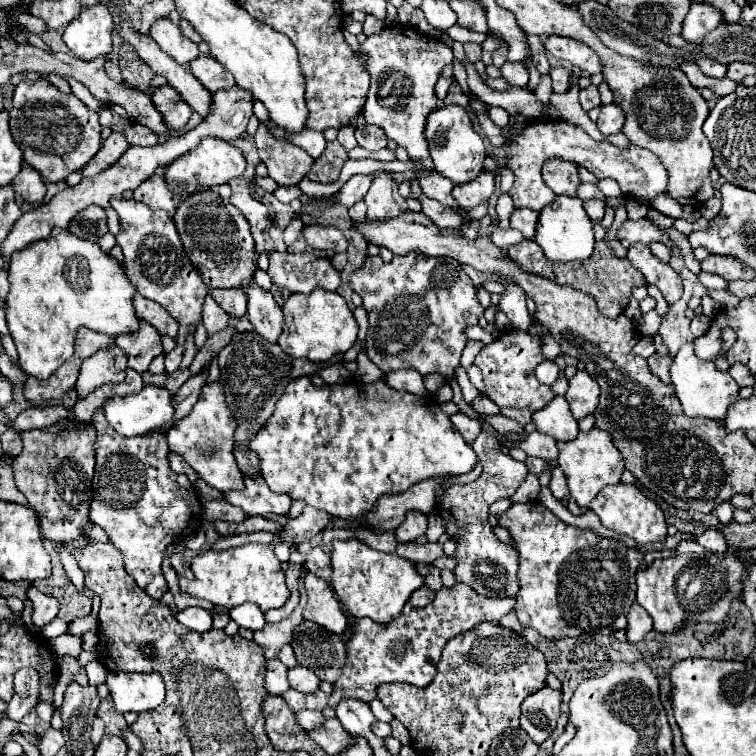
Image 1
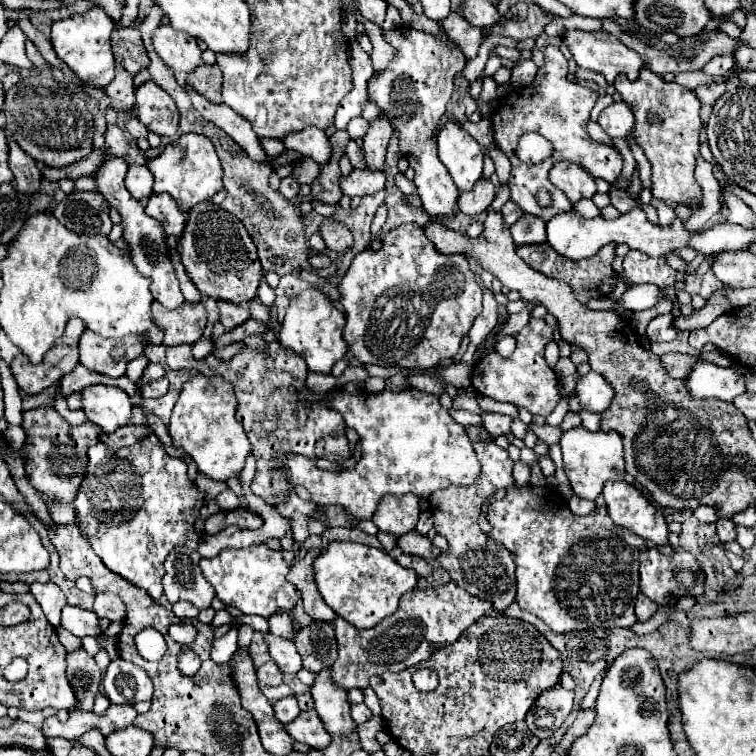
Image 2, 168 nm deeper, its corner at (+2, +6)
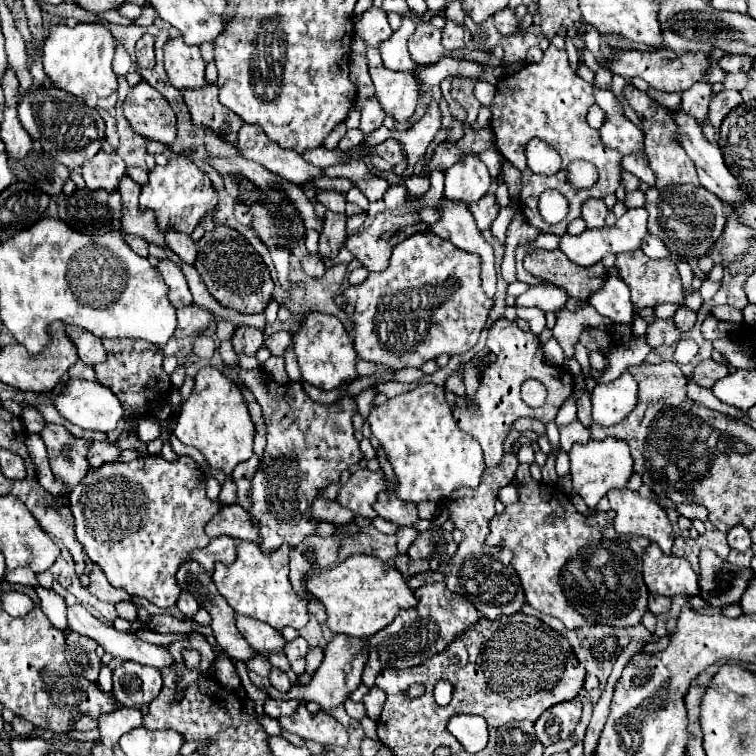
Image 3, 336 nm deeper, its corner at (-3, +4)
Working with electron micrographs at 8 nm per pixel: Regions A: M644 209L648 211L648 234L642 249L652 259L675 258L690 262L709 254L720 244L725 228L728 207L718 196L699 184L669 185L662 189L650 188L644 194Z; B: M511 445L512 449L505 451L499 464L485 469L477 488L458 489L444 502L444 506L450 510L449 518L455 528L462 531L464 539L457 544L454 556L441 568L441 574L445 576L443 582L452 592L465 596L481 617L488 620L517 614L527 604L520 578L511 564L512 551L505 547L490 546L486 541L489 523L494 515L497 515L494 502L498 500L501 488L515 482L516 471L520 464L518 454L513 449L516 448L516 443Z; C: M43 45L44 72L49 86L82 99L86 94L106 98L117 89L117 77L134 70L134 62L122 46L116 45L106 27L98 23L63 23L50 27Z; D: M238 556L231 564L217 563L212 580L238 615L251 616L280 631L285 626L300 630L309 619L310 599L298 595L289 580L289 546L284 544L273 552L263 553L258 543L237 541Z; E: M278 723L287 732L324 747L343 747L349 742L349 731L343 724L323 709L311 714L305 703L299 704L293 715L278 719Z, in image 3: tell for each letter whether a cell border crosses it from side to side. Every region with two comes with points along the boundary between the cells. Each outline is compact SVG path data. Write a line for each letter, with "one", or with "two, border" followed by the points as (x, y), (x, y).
A: two, border (648, 233), (657, 236), (663, 242), (670, 256)
B: one
C: two, border (117, 45), (112, 58), (112, 70), (116, 77)
D: one
E: one

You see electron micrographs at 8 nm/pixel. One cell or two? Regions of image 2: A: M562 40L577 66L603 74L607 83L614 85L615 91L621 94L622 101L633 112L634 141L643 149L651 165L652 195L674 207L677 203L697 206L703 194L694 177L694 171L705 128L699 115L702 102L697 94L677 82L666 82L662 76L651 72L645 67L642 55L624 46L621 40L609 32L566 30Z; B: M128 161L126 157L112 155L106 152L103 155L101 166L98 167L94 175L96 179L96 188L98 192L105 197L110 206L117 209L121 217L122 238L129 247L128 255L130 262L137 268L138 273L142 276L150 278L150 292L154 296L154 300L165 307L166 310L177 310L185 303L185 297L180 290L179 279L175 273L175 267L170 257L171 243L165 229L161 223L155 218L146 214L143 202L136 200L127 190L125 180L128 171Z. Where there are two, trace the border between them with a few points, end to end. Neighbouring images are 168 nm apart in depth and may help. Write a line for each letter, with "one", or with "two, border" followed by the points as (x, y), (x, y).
A: two, border (644, 68), (638, 72), (634, 80), (619, 73), (612, 81), (613, 84)
B: one

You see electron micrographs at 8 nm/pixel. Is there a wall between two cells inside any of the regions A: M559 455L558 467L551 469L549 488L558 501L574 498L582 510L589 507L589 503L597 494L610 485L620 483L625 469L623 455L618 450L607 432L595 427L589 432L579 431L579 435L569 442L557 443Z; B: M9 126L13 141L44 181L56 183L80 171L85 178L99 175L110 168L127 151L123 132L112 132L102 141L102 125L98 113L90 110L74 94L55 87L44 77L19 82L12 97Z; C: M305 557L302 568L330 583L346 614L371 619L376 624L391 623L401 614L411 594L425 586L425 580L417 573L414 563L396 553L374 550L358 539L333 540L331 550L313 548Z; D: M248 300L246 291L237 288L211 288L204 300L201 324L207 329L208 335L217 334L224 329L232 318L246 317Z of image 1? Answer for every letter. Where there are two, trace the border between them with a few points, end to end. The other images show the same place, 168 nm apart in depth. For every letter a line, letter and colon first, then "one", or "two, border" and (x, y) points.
A: two, border (558, 466), (566, 479), (568, 492), (572, 497)
B: two, border (102, 141), (96, 153), (80, 171)
C: two, border (329, 550), (329, 566), (330, 582)
D: two, border (208, 295), (212, 297), (229, 317)

